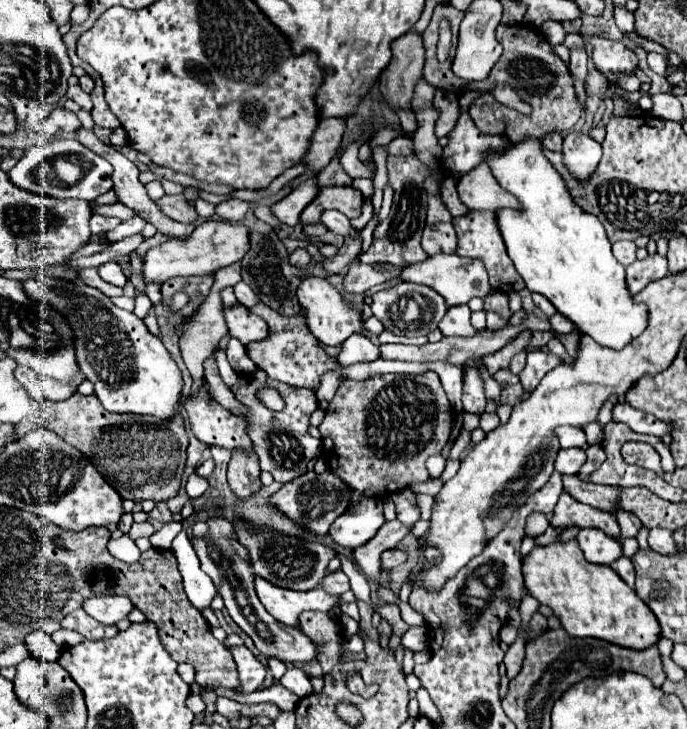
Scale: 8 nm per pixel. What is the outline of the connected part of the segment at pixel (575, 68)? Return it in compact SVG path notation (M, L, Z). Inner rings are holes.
M573 47L571 49L569 71L571 71L573 77L585 81L585 77L587 77L587 53L585 53L585 47Z

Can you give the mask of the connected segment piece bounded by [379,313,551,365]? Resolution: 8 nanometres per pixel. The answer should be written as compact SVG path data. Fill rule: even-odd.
M525 313L523 321L519 325L505 325L503 329L491 333L491 331L481 331L473 337L443 337L437 343L427 343L423 347L413 347L413 345L381 345L381 357L383 359L399 359L399 361L419 361L419 363L427 363L427 361L447 361L447 363L467 363L471 357L485 357L491 353L501 351L505 345L509 345L511 341L515 341L519 337L519 333L523 331L551 331L549 321L535 317L533 313Z

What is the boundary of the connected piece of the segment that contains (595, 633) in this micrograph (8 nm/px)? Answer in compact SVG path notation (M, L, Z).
M577 541L553 543L535 547L523 561L523 577L527 591L541 603L553 609L561 627L571 637L595 637L627 649L653 647L661 639L659 621L651 609L635 595L631 587L607 565L593 565L585 561Z

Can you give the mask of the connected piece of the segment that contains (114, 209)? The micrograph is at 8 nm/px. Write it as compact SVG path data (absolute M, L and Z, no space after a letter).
M119 202L110 205L97 205L93 208L93 214L118 217L122 221L126 221L135 216L140 216L136 211L129 209L129 207Z

